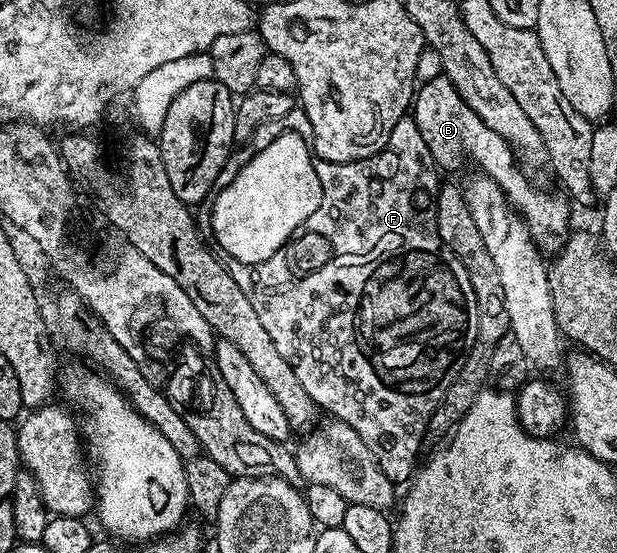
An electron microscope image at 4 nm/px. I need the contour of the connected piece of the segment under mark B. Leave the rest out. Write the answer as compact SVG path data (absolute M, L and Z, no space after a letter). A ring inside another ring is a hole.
M441 74L435 80L418 84L413 96L413 118L417 129L421 129L421 137L425 137L425 145L429 145L429 153L440 168L455 167L462 155L472 155L479 166L476 168L493 181L497 181L511 206L522 215L540 248L544 252L558 252L565 242L564 236L568 234L572 204L562 194L550 195L527 180L528 172L521 169L517 156L505 141L505 137L489 129L489 125L485 125L485 121L481 121L481 117L477 117L477 113L469 109L469 105L465 105L461 93L457 93L446 75Z

